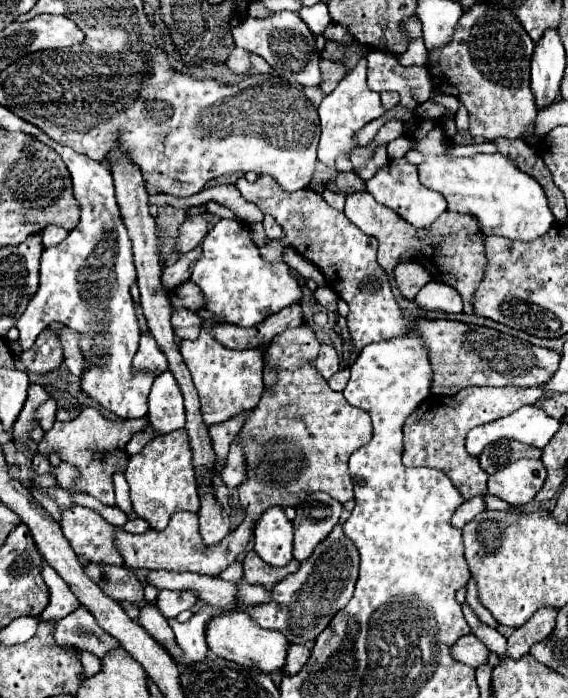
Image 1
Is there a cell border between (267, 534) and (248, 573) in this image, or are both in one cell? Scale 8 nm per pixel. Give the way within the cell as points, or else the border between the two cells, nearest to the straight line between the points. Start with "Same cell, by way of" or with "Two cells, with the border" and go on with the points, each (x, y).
Two cells, with the border (254, 549), (257, 552), (257, 555), (259, 555), (259, 557), (263, 559), (263, 561), (266, 561), (267, 563), (274, 565), (289, 564), (294, 558)

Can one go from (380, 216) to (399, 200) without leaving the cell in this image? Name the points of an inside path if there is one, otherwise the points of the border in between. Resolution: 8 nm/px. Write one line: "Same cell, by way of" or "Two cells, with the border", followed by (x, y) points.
Two cells, with the border (365, 190), (377, 200), (377, 203), (395, 211), (401, 219), (410, 223), (415, 229), (428, 229), (447, 210)

